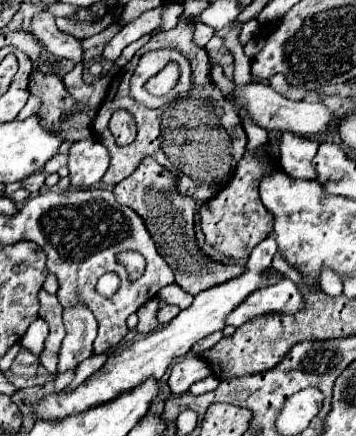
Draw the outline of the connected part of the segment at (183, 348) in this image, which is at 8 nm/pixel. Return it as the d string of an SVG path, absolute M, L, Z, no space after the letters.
M269 236L265 238L263 242L259 242L247 264L245 264L245 270L223 282L223 284L217 284L213 288L207 288L203 292L199 292L193 300L193 304L185 310L181 310L169 324L163 324L159 326L157 330L153 330L151 334L143 336L141 340L137 340L133 346L125 348L121 354L117 356L111 356L107 362L105 362L105 372L97 378L93 378L91 382L87 384L81 384L77 386L73 392L69 394L49 394L45 396L37 406L33 406L37 418L65 418L69 414L75 414L75 412L83 412L91 406L97 406L97 404L103 404L107 400L113 400L119 392L123 390L129 390L133 386L137 386L141 380L149 378L149 376L155 376L155 378L161 378L167 370L167 366L187 354L191 350L191 346L195 342L199 342L201 338L217 332L217 330L223 330L225 328L225 318L249 296L253 294L255 290L261 290L265 286L271 286L271 284L277 284L281 282L285 276L281 272L277 272L273 268L273 258L277 254L277 246L275 246L275 238Z

